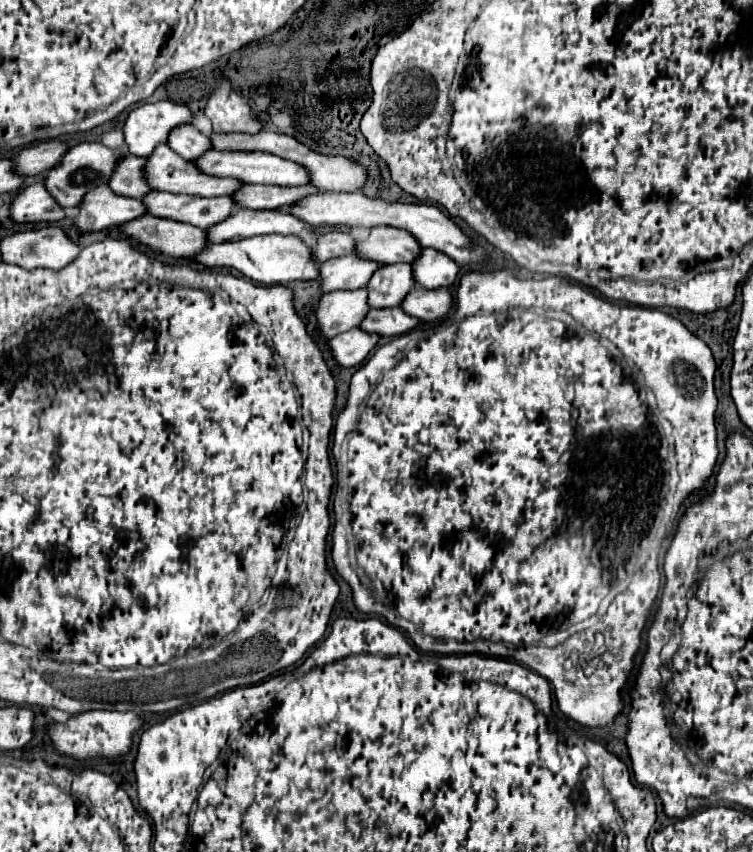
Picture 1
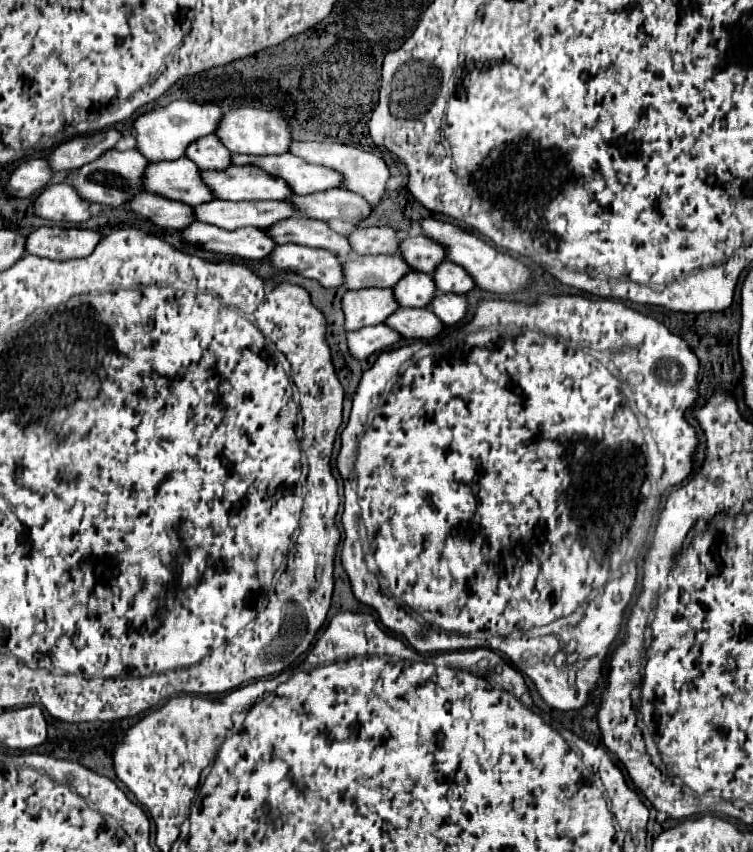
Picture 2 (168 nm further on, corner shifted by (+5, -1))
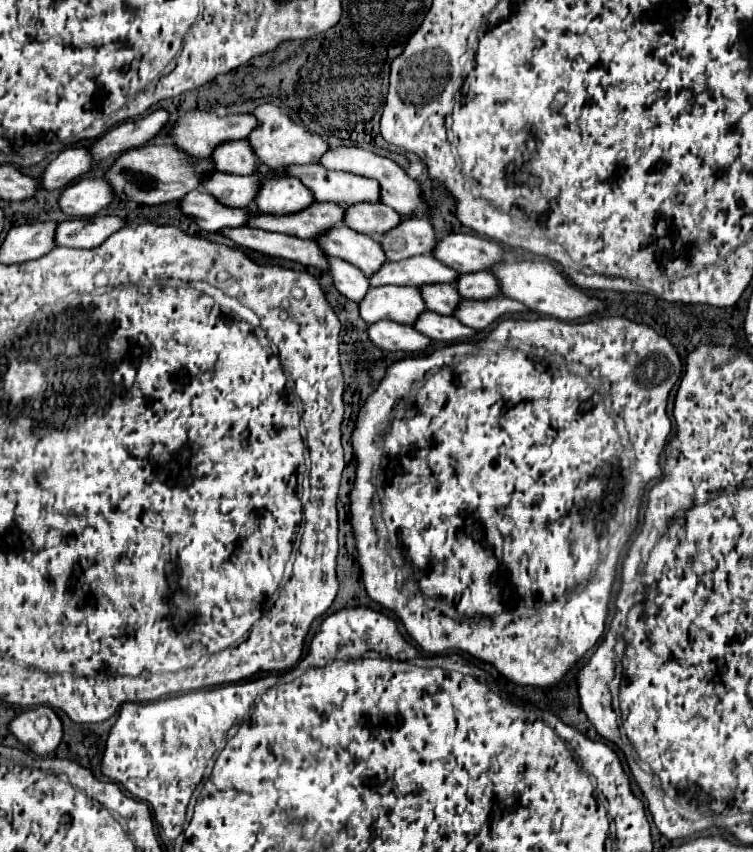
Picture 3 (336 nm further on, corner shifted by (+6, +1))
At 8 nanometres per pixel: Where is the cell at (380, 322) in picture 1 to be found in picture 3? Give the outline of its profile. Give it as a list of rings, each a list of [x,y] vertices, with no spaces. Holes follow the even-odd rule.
[[[426,311],[424,315],[420,315],[420,319],[414,325],[418,331],[422,331],[426,337],[430,337],[432,341],[456,341],[456,339],[470,339],[474,337],[478,331],[472,327],[462,325],[456,317],[446,317],[446,315],[438,315],[432,311]]]

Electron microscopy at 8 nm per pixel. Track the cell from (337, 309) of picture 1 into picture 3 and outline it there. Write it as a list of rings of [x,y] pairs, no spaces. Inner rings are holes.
[[[384,285],[372,287],[360,303],[360,315],[366,323],[378,323],[390,319],[404,325],[414,325],[426,311],[426,303],[418,287]]]

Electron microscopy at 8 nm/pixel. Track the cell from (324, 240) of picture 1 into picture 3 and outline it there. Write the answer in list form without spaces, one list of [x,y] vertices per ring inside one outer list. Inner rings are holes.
[[[426,217],[404,219],[382,239],[382,249],[388,261],[402,261],[416,255],[428,255],[436,247],[436,233]]]

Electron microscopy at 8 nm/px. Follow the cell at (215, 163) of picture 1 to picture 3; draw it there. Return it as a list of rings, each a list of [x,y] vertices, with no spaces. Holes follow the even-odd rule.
[[[290,165],[286,171],[300,179],[314,193],[316,201],[332,201],[340,205],[380,203],[380,185],[376,179],[344,171],[328,171],[322,165]]]

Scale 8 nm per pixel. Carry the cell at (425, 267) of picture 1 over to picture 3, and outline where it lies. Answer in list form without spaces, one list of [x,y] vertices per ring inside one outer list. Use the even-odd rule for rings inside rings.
[[[490,271],[460,275],[456,287],[464,299],[492,299],[502,295],[500,283]]]

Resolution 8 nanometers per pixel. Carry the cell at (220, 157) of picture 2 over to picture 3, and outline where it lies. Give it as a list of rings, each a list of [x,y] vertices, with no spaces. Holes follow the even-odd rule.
[[[246,139],[216,147],[210,159],[214,161],[218,171],[232,173],[232,175],[252,175],[260,165],[256,153],[252,151],[252,145]]]

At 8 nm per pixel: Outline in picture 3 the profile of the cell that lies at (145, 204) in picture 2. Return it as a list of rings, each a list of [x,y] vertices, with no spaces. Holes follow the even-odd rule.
[[[204,191],[188,193],[182,199],[180,209],[190,215],[200,229],[214,233],[222,229],[246,227],[254,215],[262,213],[258,207],[226,207],[214,195],[208,195]]]

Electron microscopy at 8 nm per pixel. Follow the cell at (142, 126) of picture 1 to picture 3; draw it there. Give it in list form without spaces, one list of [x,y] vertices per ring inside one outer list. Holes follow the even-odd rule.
[[[190,111],[178,119],[172,137],[176,141],[176,147],[180,147],[182,151],[206,159],[218,145],[246,139],[250,131],[256,129],[256,125],[258,123],[254,115],[218,117],[216,113]]]

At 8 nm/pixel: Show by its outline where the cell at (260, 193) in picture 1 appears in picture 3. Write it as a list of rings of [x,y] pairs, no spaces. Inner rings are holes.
[[[358,203],[354,207],[344,207],[344,209],[346,209],[344,223],[354,231],[368,233],[368,235],[384,235],[392,227],[398,227],[402,221],[400,215],[384,203],[378,205]]]

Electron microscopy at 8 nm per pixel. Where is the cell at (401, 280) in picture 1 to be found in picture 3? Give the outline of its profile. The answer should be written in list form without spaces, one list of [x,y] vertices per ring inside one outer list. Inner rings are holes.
[[[428,285],[422,287],[422,297],[428,311],[436,311],[440,315],[454,315],[456,307],[462,301],[462,295],[454,285]]]

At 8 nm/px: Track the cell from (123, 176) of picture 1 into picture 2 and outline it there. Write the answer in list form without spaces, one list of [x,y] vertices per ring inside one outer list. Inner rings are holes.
[[[187,157],[149,163],[145,167],[145,191],[169,197],[171,201],[185,201],[187,205],[213,199],[211,191],[199,177],[199,167]]]

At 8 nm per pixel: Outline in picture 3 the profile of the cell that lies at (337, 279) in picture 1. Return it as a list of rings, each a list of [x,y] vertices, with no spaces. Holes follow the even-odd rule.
[[[434,255],[410,257],[398,263],[386,263],[376,275],[370,277],[372,287],[380,285],[436,285],[436,283],[456,283],[460,273],[452,271],[448,265],[440,263]]]

